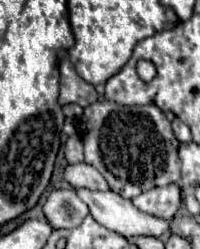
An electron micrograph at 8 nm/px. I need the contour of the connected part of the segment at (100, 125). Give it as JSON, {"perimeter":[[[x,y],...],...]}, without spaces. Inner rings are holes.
{"perimeter":[[[97,100],[83,110],[79,118],[79,134],[85,146],[85,162],[95,166],[109,182],[109,188],[123,198],[135,198],[155,186],[167,186],[181,180],[181,162],[177,156],[179,142],[173,136],[169,120],[157,106],[121,106],[115,102]]]}

